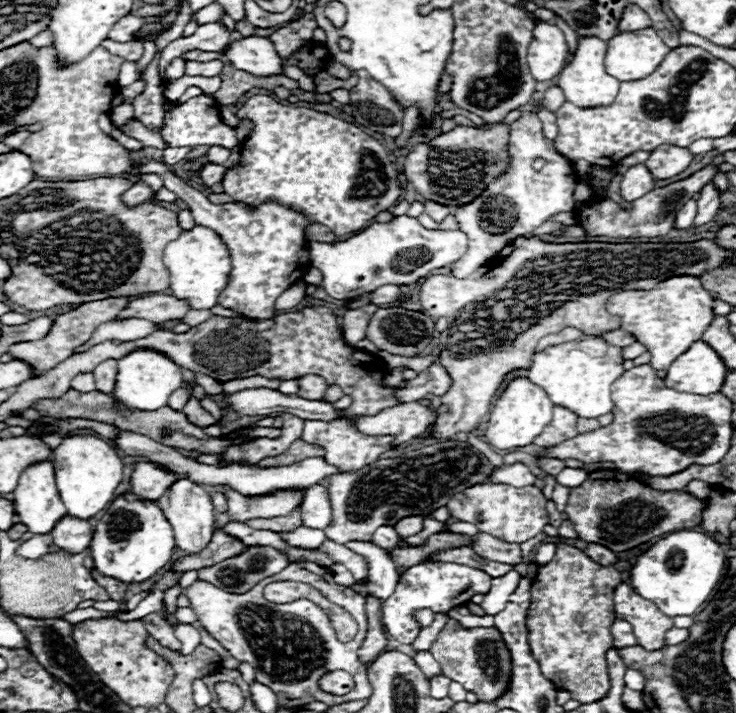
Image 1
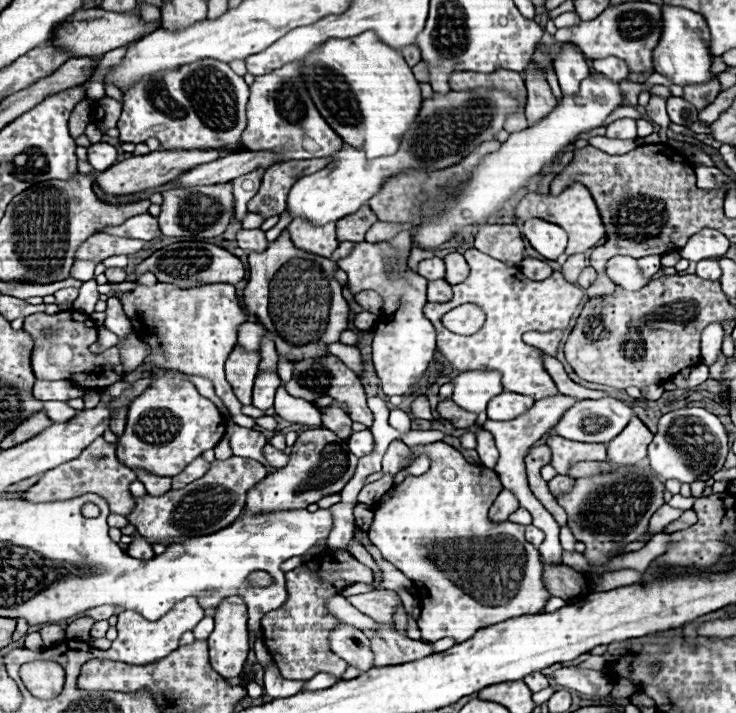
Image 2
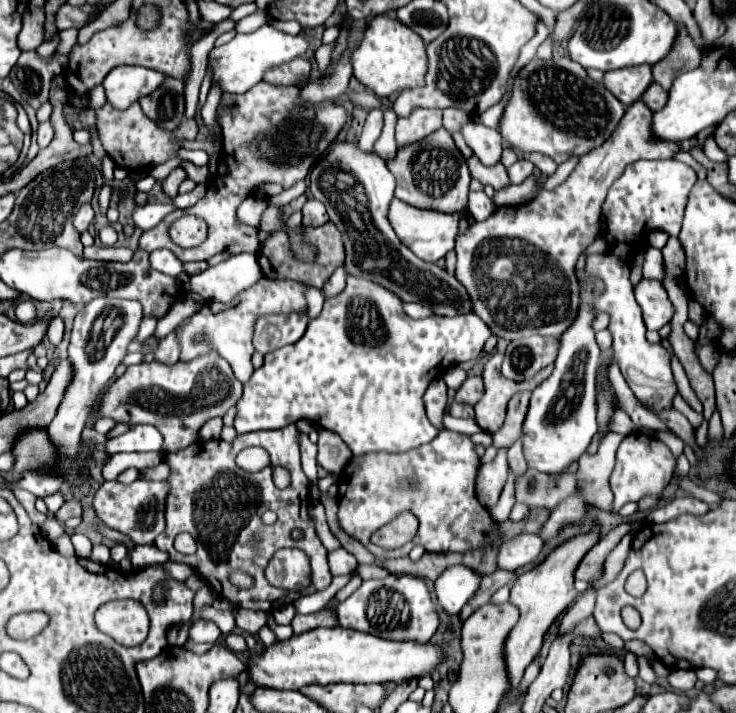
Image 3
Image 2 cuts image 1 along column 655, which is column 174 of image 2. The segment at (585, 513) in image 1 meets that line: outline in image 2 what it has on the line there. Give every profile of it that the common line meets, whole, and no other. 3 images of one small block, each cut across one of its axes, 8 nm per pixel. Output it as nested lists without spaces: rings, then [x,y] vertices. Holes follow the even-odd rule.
[[[232,456],[224,462],[214,460],[210,470],[198,482],[190,482],[190,486],[170,490],[162,496],[144,494],[142,498],[134,498],[134,508],[126,518],[140,536],[154,538],[154,542],[162,542],[168,538],[208,536],[230,526],[242,514],[246,492],[266,476],[266,468],[252,458]]]

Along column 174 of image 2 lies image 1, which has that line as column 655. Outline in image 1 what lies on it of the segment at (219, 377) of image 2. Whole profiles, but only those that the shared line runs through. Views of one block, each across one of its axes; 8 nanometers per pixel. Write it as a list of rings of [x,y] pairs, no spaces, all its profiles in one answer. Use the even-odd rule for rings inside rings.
[[[676,276],[656,284],[652,290],[624,290],[608,300],[608,312],[622,318],[622,330],[630,332],[652,354],[650,366],[666,370],[688,346],[702,338],[714,318],[714,298],[702,288],[698,276]]]

